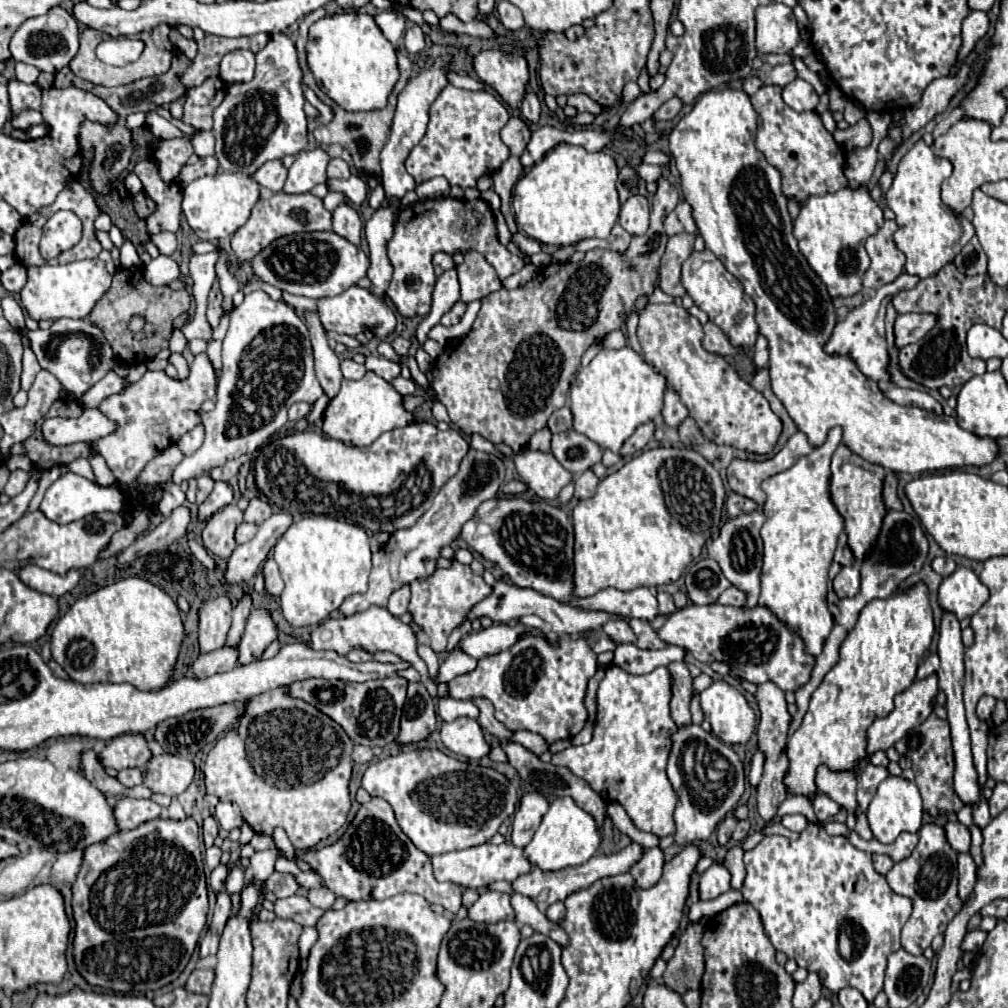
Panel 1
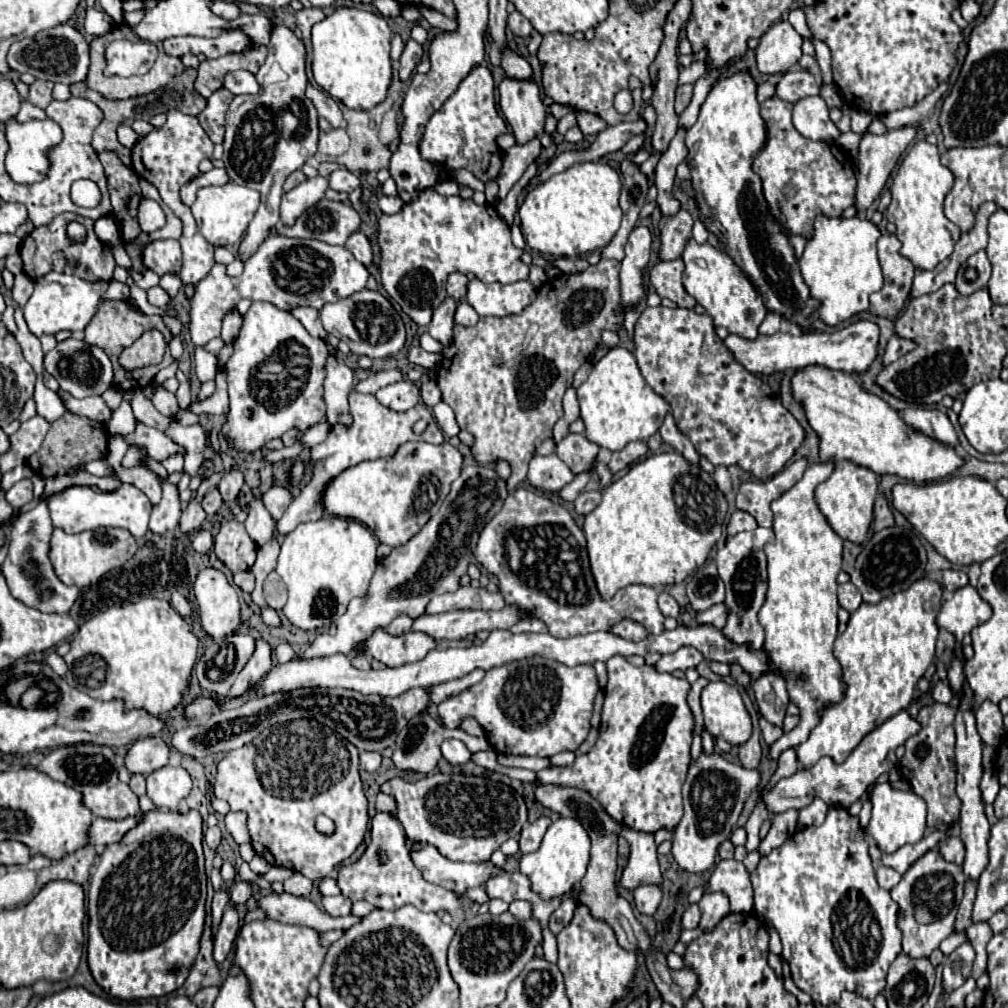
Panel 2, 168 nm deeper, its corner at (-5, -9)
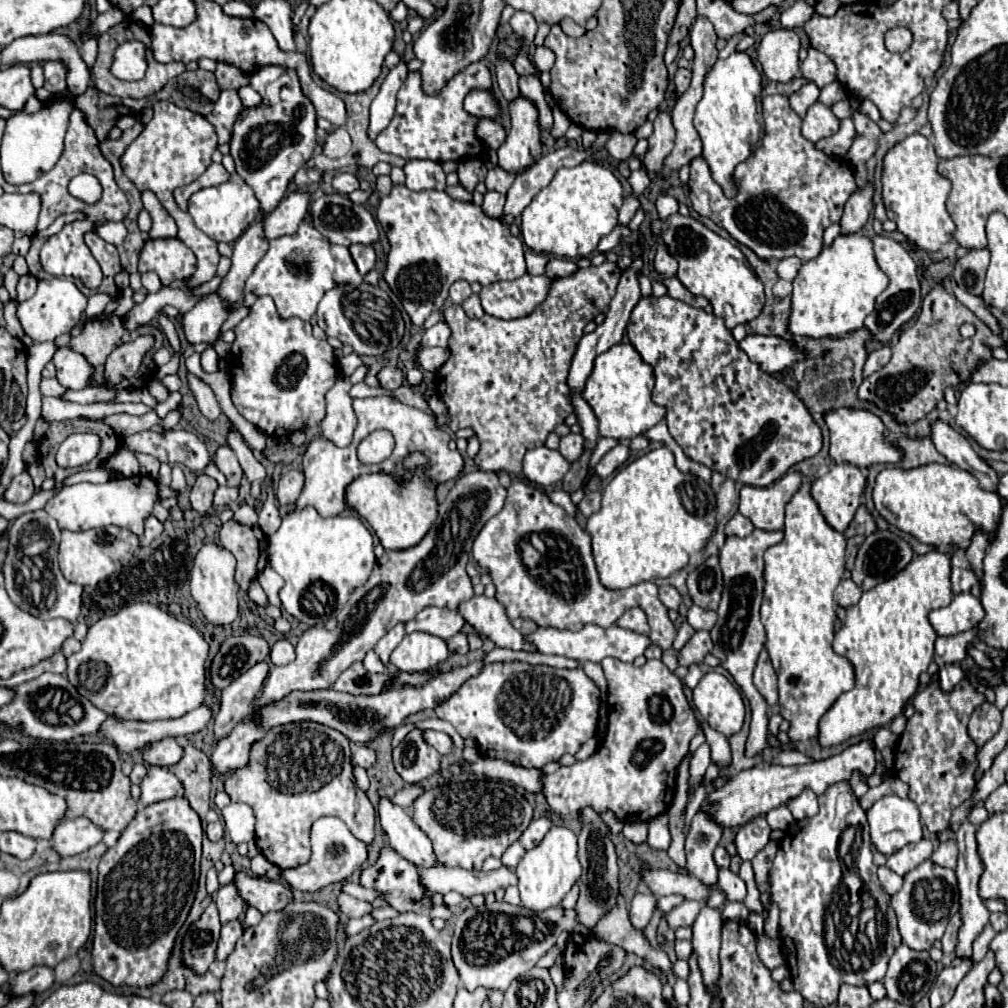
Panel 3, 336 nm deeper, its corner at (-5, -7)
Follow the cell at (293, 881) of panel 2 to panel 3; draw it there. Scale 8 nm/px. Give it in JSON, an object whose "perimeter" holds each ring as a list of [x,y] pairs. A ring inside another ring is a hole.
{"perimeter":[[[320,817],[312,825],[312,837],[310,839],[312,839],[312,857],[310,857],[310,861],[300,865],[300,867],[284,871],[284,877],[288,879],[290,887],[294,887],[294,889],[318,891],[318,889],[322,889],[330,883],[340,883],[340,881],[348,879],[354,871],[358,871],[368,859],[370,845],[356,839],[350,833],[350,829],[346,827],[346,823],[342,823],[338,817]]]}

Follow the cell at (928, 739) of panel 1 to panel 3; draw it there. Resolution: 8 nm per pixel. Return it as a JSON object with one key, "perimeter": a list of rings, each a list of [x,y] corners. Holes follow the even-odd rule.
{"perimeter":[[[966,679],[948,693],[940,689],[938,681],[932,681],[924,691],[912,697],[914,715],[908,719],[894,747],[894,773],[908,785],[908,797],[918,805],[920,819],[932,833],[948,829],[950,813],[974,791],[978,747],[970,739],[966,725],[972,711],[984,701],[986,697]]]}

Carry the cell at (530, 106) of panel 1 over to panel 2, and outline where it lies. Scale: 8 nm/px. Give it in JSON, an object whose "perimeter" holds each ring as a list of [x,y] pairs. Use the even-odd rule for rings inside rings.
{"perimeter":[[[540,137],[530,139],[526,145],[514,145],[512,149],[508,149],[504,153],[504,165],[502,171],[498,175],[498,199],[504,199],[506,193],[510,191],[510,187],[522,177],[522,173],[528,169],[528,165],[538,157],[542,145],[540,145]]]}

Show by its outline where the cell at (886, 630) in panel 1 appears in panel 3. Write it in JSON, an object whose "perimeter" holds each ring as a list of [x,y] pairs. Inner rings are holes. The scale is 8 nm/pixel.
{"perimeter":[[[928,551],[924,555],[914,555],[906,571],[898,571],[894,579],[886,579],[886,583],[878,583],[878,587],[864,591],[860,601],[854,607],[846,609],[846,621],[834,637],[834,651],[852,661],[856,669],[856,685],[848,693],[842,693],[822,717],[818,735],[820,745],[832,747],[850,737],[862,735],[864,731],[888,725],[902,713],[904,703],[914,697],[914,693],[918,691],[918,677],[928,669],[934,655],[934,641],[938,637],[928,621],[928,613],[932,609],[946,607],[954,597],[950,587],[950,561],[952,551]]]}

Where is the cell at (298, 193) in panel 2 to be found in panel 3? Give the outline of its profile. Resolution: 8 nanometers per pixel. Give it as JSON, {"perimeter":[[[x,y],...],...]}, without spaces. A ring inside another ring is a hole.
{"perimeter":[[[300,191],[282,199],[278,207],[262,223],[266,239],[292,235],[294,231],[298,231],[298,225],[308,211],[308,201],[310,201],[310,193],[300,193]]]}

